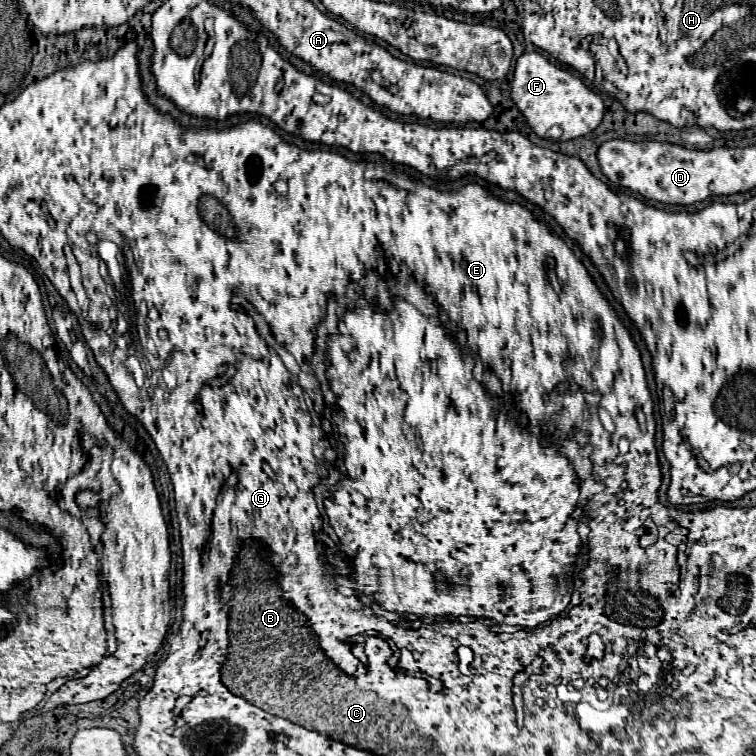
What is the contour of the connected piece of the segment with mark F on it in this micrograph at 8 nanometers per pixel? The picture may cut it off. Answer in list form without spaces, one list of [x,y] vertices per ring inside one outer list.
[[[537,51],[523,53],[517,59],[511,83],[511,97],[539,137],[545,137],[549,127],[559,125],[563,129],[561,141],[571,141],[591,133],[601,123],[605,113],[603,99],[597,93],[593,93],[581,79],[553,65],[545,55]]]

